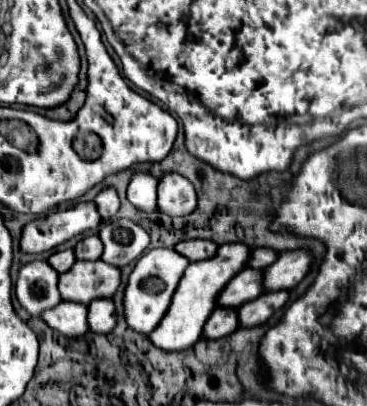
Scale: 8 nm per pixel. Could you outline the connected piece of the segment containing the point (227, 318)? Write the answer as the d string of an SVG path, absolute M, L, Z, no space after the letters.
M217 307L217 311L213 311L213 315L209 315L209 319L205 321L205 329L201 335L205 339L221 339L225 335L231 335L237 327L237 311Z

